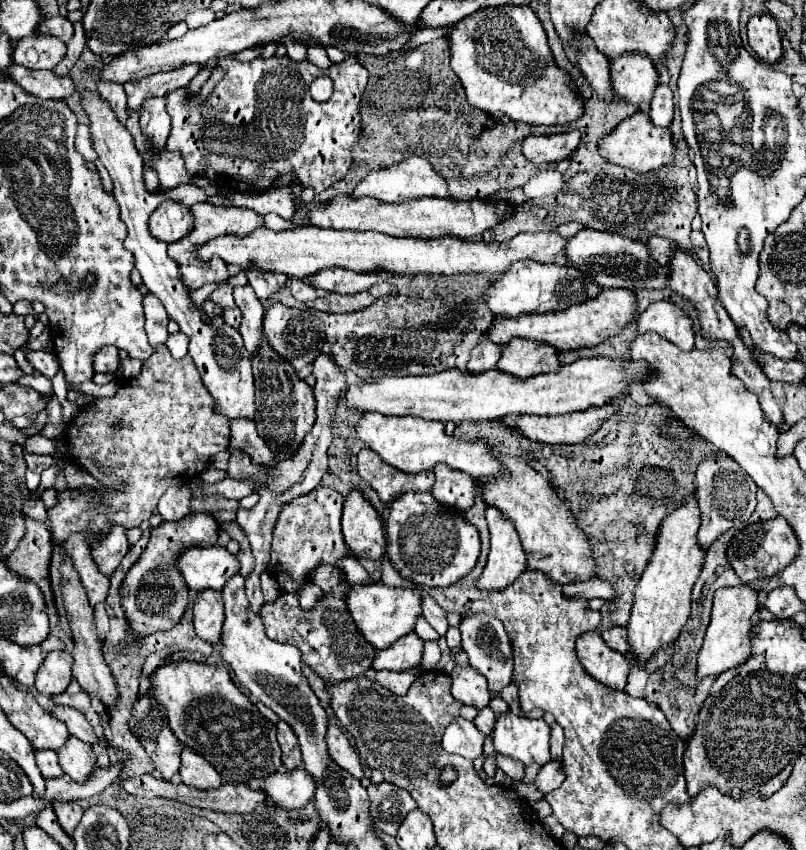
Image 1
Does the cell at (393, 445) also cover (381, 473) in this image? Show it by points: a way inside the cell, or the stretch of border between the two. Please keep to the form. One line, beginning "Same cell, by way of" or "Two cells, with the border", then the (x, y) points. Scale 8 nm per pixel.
Two cells, with the border (366, 448), (370, 448), (374, 453), (377, 453), (378, 457), (384, 460), (384, 463), (404, 471), (404, 473), (416, 474), (432, 470)

